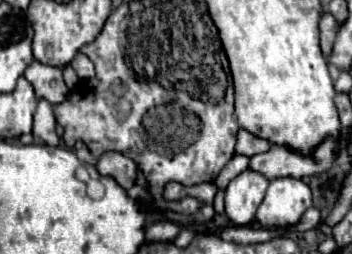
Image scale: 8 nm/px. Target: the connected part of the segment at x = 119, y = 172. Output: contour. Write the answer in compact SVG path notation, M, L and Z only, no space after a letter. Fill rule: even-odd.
M106 152L106 154L102 154L102 158L98 160L96 168L98 168L98 172L102 176L112 176L124 190L134 186L136 172L138 172L136 162L130 160L124 154L120 154L120 152Z

